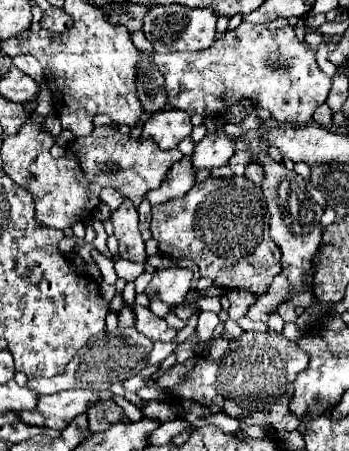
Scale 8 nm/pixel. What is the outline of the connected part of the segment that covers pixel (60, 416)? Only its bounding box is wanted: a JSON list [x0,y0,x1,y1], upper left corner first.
[17,390,99,430]

